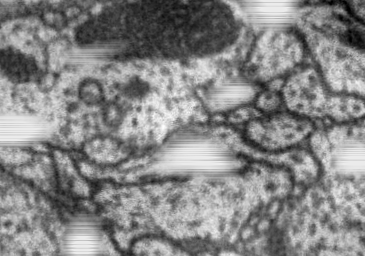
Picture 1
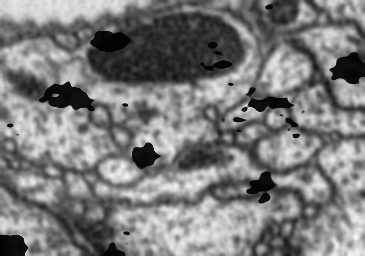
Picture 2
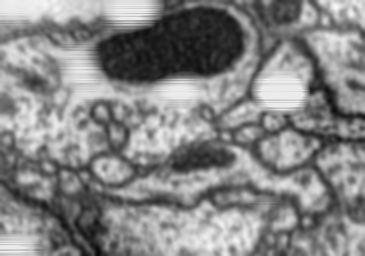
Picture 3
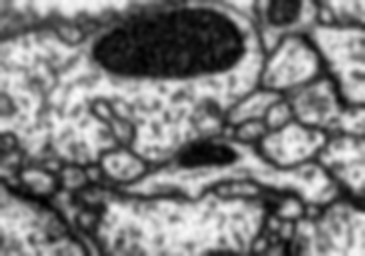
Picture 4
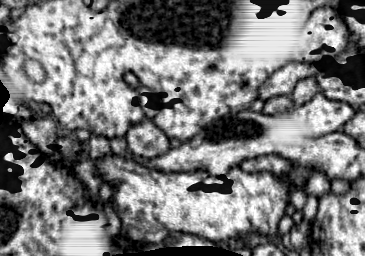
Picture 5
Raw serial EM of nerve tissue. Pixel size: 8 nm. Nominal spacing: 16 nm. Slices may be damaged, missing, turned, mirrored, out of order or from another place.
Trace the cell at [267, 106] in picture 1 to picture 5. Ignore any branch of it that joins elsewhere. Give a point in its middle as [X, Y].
[306, 90]

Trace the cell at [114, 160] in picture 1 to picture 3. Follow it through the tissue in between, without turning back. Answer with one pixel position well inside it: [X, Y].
[111, 169]

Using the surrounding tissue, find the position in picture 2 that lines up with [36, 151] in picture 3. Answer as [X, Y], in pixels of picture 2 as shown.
[40, 157]

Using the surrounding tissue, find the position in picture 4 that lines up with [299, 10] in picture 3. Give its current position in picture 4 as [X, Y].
[299, 8]

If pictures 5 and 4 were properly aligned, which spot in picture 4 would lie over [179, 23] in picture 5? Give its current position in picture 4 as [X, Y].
[150, 53]

